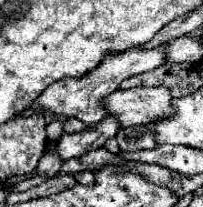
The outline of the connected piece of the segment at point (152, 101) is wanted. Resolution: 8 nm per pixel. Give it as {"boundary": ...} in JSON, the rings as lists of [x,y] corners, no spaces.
{"boundary":[[[133,87],[127,91],[115,91],[103,99],[103,107],[121,127],[145,125],[163,119],[163,115],[171,115],[171,91],[167,91],[167,87]]]}

